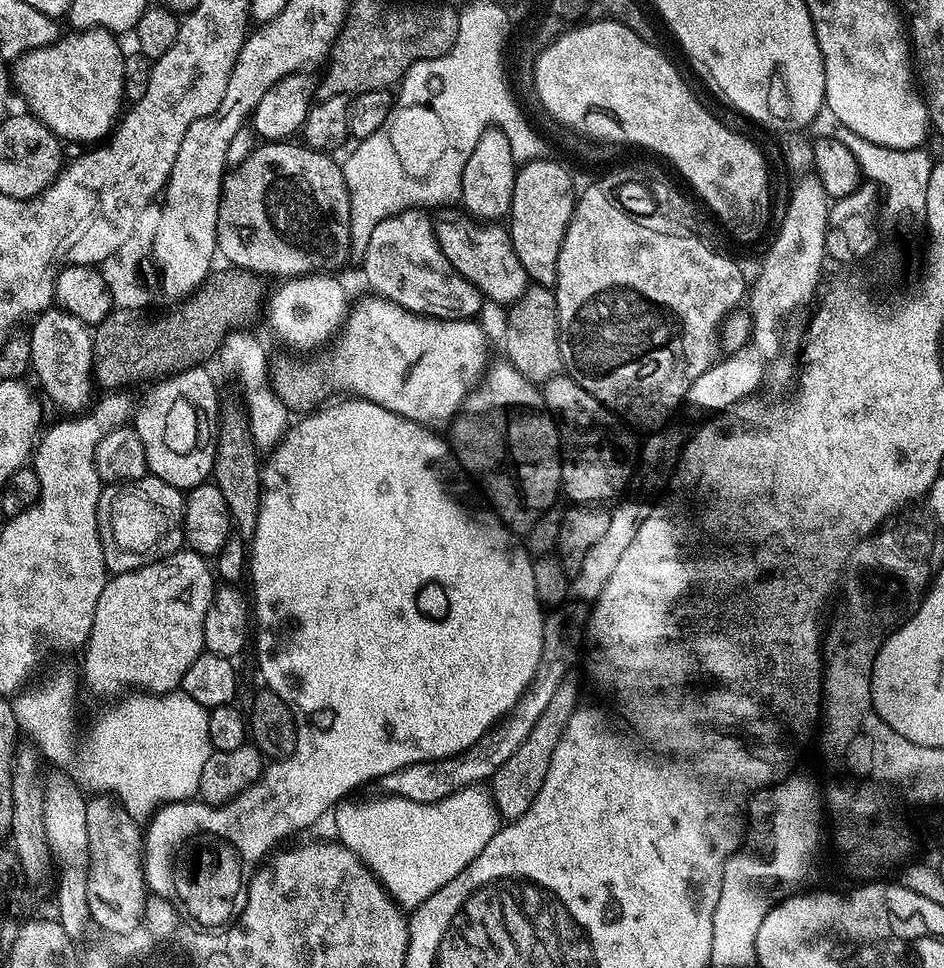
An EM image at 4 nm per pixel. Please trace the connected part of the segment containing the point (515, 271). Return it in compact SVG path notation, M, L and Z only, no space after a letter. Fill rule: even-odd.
M460 214L457 220L439 220L434 224L436 241L442 254L470 282L485 301L493 300L496 304L511 306L520 300L524 291L530 287L530 281L522 262L518 262L518 254L514 254L512 238L507 227L499 223L475 222L467 215Z

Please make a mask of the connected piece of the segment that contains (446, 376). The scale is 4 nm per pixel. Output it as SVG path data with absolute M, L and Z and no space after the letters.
M371 298L353 307L343 336L344 348L336 352L330 372L336 384L344 384L345 393L369 400L407 420L413 420L433 430L451 425L464 406L464 400L481 383L490 368L488 336L484 328L470 320L438 320L435 316L420 316L388 300Z

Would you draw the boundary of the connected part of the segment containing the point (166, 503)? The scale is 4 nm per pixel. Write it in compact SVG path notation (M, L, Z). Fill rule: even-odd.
M151 474L143 476L141 480L124 480L121 484L105 483L100 489L98 524L109 573L138 570L150 562L158 562L170 554L181 551L186 544L184 538L185 499L185 493L181 489L170 486Z

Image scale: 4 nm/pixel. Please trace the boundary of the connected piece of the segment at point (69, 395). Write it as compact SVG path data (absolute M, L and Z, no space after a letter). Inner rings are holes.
M53 306L48 311L41 312L39 316L35 317L33 324L36 325L32 328L32 336L30 335L30 343L32 345L31 371L34 373L34 376L36 372L41 386L44 387L45 394L58 407L69 408L69 413L76 414L81 410L87 409L90 401L93 399L92 392L94 393L94 381L92 379L92 332L89 325L83 324L74 314L65 312L59 306Z

